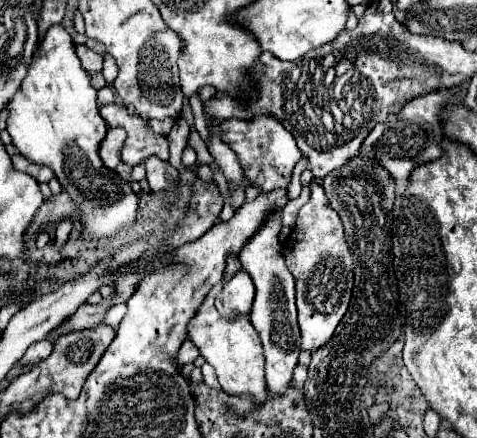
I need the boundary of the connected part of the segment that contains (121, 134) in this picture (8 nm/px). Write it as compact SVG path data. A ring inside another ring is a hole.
M108 129L106 139L102 139L98 155L106 169L114 169L120 163L120 149L126 139L126 131L122 129Z

